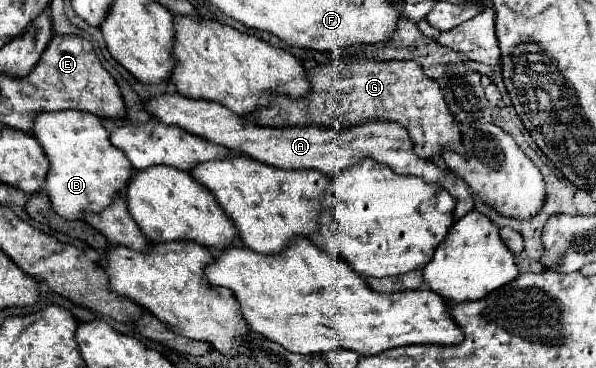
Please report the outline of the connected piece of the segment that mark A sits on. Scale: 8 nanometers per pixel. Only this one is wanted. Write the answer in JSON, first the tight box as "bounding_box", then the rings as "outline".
{"bounding_box":[145,94,451,186],"outline":[[[165,94],[145,102],[149,114],[159,118],[165,124],[181,126],[195,136],[201,136],[209,142],[221,144],[235,154],[247,154],[259,162],[271,164],[275,168],[311,168],[319,170],[327,176],[337,174],[343,168],[353,166],[361,158],[373,158],[385,166],[389,166],[395,174],[413,174],[427,180],[427,184],[441,186],[443,178],[451,172],[449,168],[437,166],[433,160],[423,160],[415,156],[411,136],[401,124],[391,124],[389,120],[367,120],[367,124],[355,124],[355,128],[331,130],[331,128],[317,128],[317,126],[283,126],[283,128],[269,128],[257,126],[255,122],[247,120],[245,116],[237,116],[229,108],[209,102],[209,100],[193,100],[181,94]]]}

